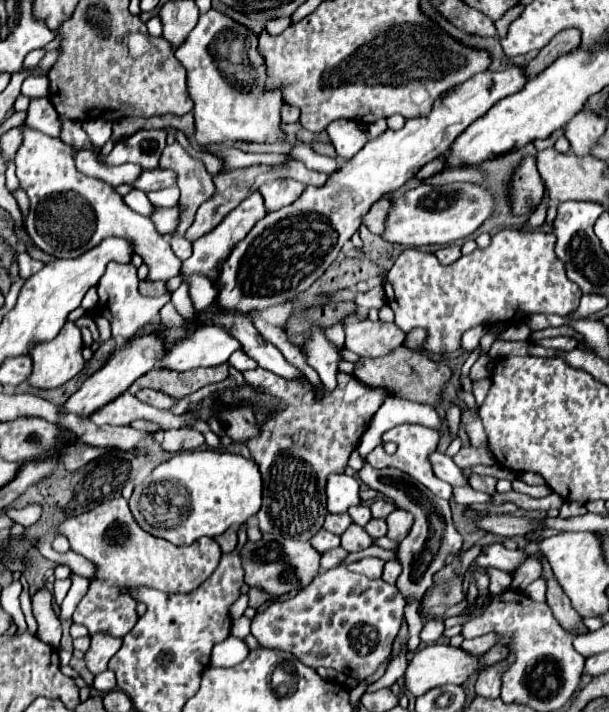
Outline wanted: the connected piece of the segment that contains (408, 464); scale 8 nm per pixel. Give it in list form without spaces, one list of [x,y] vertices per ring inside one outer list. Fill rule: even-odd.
[[[406,423],[406,425],[398,425],[398,427],[392,427],[388,429],[384,435],[382,435],[382,443],[380,447],[376,447],[366,459],[370,461],[370,465],[382,469],[382,467],[396,467],[404,473],[408,473],[412,479],[416,479],[418,483],[422,483],[424,487],[428,487],[434,495],[442,497],[442,499],[450,499],[452,497],[452,485],[450,483],[444,483],[442,479],[438,479],[432,471],[432,463],[430,463],[430,455],[436,453],[438,449],[438,441],[440,441],[440,435],[432,429],[426,429],[422,425],[412,425],[412,423]],[[388,441],[394,441],[398,445],[398,451],[394,455],[386,455],[384,451],[384,443]]]

